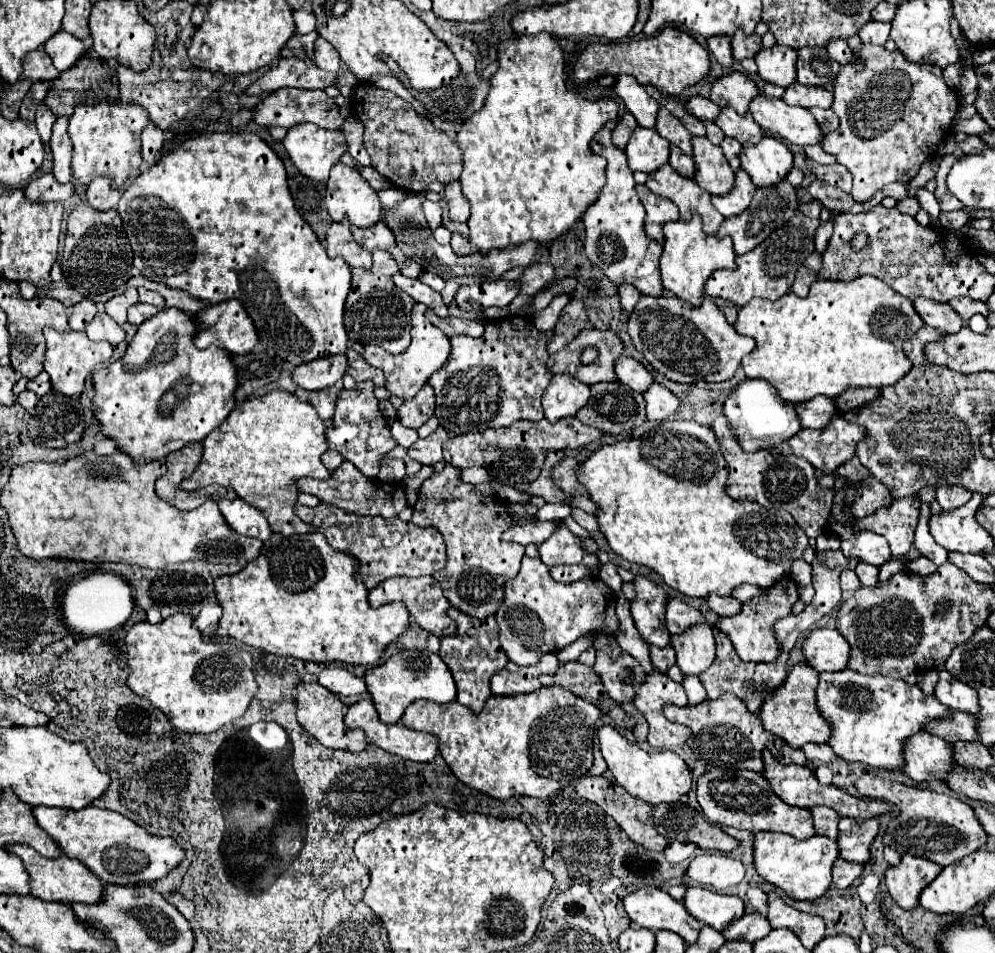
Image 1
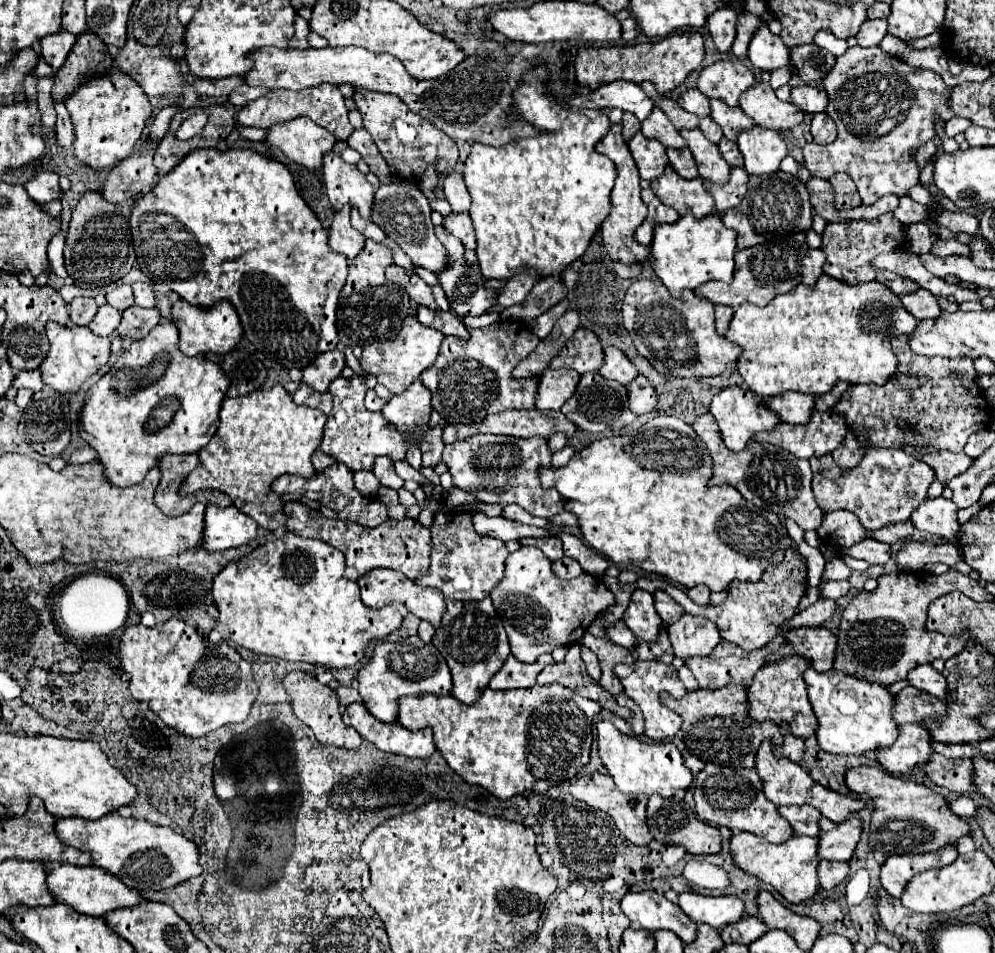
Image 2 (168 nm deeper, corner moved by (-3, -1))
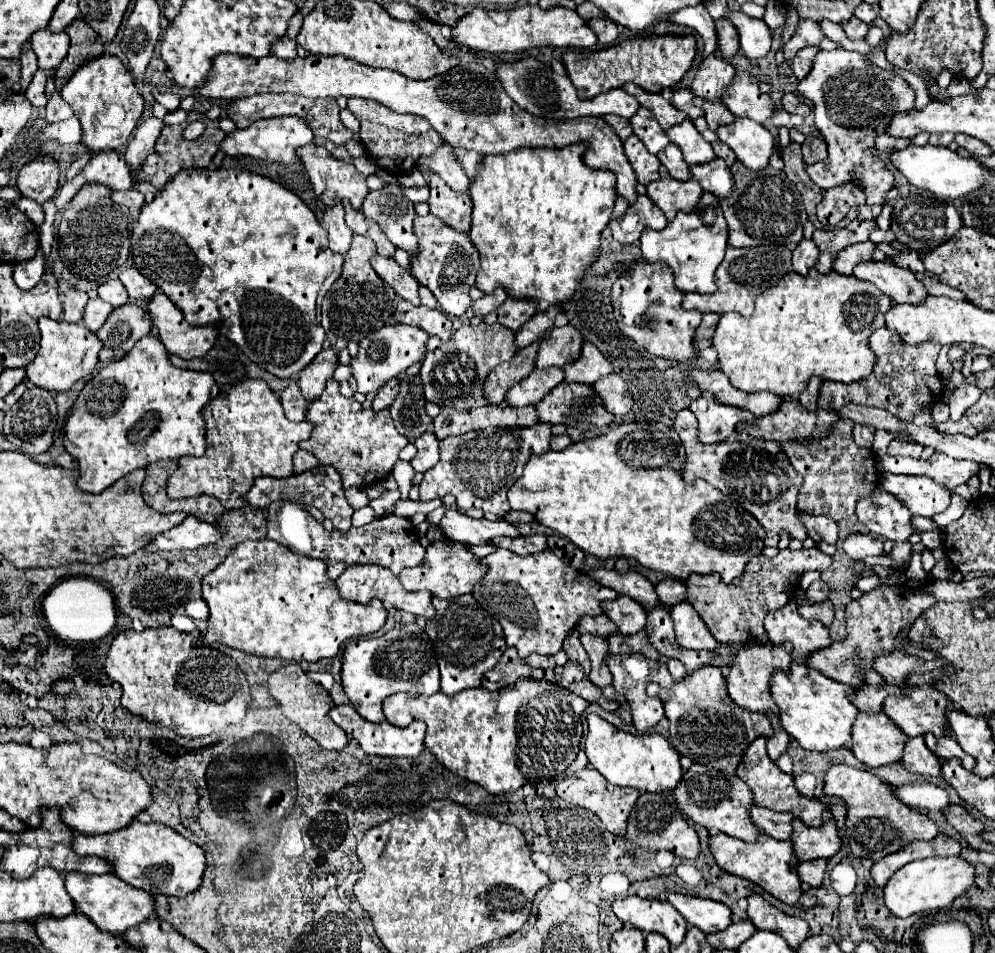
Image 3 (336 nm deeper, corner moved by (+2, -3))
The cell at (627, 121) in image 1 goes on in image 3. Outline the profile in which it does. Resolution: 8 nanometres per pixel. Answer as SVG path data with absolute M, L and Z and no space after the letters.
M605 116L603 118L615 132L621 140L627 140L629 134L633 134L633 130L629 128L629 120L627 118L621 118L621 116Z

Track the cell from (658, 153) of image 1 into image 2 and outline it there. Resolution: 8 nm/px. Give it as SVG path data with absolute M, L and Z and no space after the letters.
M638 132L628 142L628 148L630 148L632 156L634 156L640 178L644 178L644 180L658 178L662 174L664 166L668 164L666 148L662 146L662 142L654 140L654 138L646 138L642 132Z

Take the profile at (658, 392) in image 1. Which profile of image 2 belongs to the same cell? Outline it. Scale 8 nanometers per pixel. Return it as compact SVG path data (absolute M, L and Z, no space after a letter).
M638 376L626 388L628 388L628 394L630 394L630 410L634 410L634 414L642 416L642 414L650 414L650 412L656 410L656 406L658 406L658 394L650 386L648 378Z

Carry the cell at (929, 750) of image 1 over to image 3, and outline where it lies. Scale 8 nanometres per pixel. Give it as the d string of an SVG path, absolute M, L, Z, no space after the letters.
M859 712L851 730L851 752L867 768L901 760L907 736L881 712Z

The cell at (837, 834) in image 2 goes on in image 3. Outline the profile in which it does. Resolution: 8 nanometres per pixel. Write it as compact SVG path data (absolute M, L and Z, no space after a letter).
M795 818L791 826L791 844L797 860L831 858L833 854L837 854L841 840L835 828L835 820L827 820L819 828L809 828L805 824L799 824L799 820Z

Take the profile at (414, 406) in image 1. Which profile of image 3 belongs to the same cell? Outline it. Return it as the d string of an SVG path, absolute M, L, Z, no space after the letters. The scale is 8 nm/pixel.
M397 378L385 382L379 390L377 390L377 396L373 400L373 410L379 412L381 408L389 408L389 404L393 402L393 396L397 396Z

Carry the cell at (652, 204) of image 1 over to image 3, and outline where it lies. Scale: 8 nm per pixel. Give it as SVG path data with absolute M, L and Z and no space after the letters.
M637 196L637 202L627 208L625 216L613 218L609 222L613 238L623 242L623 244L637 242L639 234L645 228L663 230L665 226L667 226L667 220L665 220L663 212L653 204L653 200L649 196Z

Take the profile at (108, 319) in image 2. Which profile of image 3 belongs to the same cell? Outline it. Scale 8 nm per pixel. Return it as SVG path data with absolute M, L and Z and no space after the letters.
M93 298L87 302L85 306L85 314L83 314L83 324L91 330L97 332L97 328L101 328L101 324L107 320L109 312L113 310L111 304L105 304L101 298Z

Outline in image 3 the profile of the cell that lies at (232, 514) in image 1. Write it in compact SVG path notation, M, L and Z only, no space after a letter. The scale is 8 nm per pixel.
M187 516L171 530L153 536L149 540L149 546L155 550L193 550L205 544L213 544L217 542L217 538L221 538L221 532L215 524L205 524Z

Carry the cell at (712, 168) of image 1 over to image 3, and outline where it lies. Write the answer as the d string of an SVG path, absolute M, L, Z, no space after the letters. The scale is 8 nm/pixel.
M685 118L681 124L669 128L665 134L669 136L669 140L673 144L677 144L681 148L683 158L689 166L705 164L705 162L711 162L715 158L711 144L707 140L703 140L703 136L697 132L691 118Z

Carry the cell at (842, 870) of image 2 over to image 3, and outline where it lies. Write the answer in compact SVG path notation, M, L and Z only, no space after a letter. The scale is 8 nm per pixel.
M823 858L807 860L807 862L799 862L799 864L797 864L797 876L799 876L801 882L805 882L807 886L817 888L817 886L823 882L825 866L827 866L827 862L825 862Z

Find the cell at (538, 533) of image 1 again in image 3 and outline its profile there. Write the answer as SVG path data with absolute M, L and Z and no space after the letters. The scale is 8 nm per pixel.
M447 510L439 528L449 540L463 544L487 544L495 536L519 536L517 528L505 520L473 520L459 510Z

